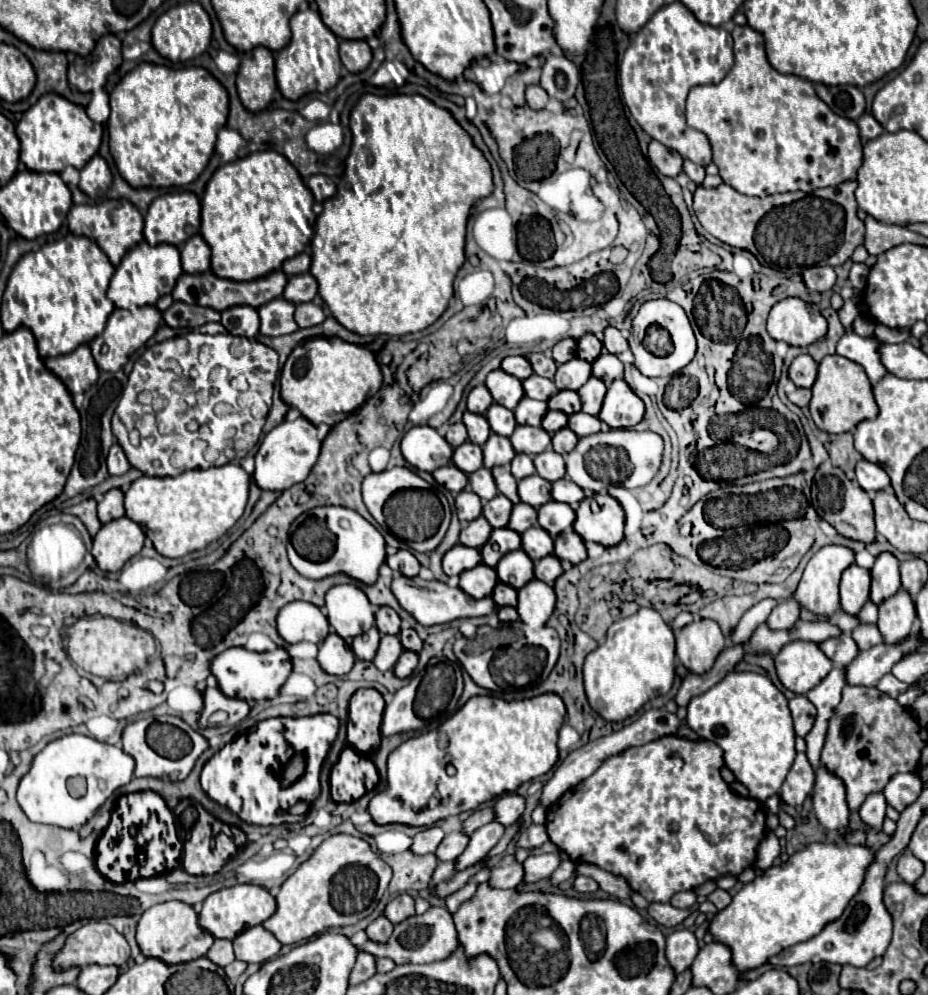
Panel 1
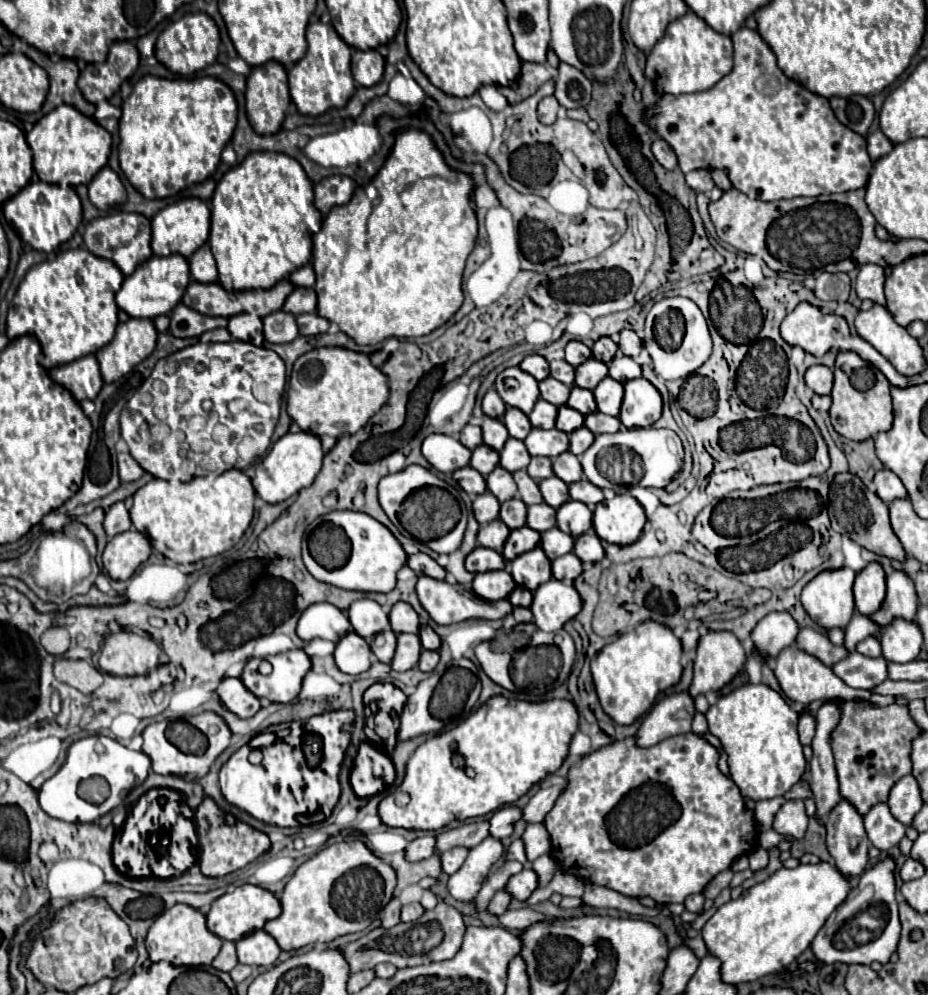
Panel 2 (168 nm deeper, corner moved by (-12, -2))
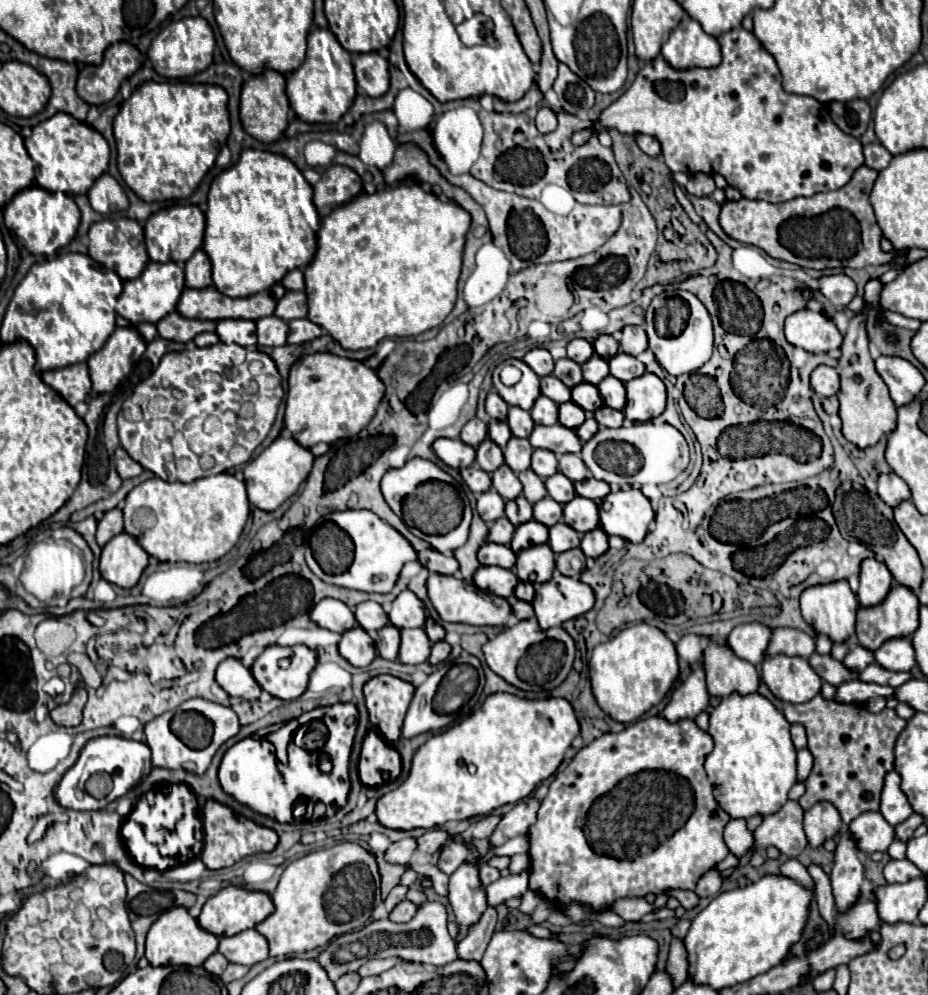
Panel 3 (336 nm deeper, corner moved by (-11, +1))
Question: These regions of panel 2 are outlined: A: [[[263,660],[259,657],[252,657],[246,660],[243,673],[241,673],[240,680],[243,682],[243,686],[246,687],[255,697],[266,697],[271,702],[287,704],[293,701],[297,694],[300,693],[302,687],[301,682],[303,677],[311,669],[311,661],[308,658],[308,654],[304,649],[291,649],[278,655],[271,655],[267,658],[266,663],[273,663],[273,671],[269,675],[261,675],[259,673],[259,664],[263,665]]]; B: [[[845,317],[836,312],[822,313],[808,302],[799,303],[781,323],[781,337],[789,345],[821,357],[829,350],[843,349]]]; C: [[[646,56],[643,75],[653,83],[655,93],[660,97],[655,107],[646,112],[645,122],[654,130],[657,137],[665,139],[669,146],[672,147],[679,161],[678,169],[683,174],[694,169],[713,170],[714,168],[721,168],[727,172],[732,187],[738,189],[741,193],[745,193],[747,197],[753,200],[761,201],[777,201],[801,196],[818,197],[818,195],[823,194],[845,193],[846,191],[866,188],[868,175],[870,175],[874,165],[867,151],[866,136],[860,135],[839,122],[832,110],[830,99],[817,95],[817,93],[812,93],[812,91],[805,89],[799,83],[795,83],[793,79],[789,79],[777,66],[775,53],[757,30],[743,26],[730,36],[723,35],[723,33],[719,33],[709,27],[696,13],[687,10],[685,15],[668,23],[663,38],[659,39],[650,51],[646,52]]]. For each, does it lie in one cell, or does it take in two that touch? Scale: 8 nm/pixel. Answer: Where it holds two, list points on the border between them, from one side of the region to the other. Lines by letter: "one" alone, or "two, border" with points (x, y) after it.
A: one
B: one
C: two, border (730, 36), (733, 66), (728, 74), (710, 89), (660, 97)

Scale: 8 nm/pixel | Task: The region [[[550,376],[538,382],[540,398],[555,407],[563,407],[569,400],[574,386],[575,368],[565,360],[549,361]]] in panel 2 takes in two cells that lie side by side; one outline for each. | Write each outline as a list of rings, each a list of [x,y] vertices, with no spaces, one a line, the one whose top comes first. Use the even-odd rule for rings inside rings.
[[[565,360],[560,361],[549,361],[549,372],[550,376],[561,383],[565,383],[569,387],[574,386],[574,377],[575,377],[575,368],[573,365],[570,365]]]
[[[547,376],[543,381],[538,382],[540,398],[545,399],[555,407],[563,407],[569,400],[571,388],[551,376]]]

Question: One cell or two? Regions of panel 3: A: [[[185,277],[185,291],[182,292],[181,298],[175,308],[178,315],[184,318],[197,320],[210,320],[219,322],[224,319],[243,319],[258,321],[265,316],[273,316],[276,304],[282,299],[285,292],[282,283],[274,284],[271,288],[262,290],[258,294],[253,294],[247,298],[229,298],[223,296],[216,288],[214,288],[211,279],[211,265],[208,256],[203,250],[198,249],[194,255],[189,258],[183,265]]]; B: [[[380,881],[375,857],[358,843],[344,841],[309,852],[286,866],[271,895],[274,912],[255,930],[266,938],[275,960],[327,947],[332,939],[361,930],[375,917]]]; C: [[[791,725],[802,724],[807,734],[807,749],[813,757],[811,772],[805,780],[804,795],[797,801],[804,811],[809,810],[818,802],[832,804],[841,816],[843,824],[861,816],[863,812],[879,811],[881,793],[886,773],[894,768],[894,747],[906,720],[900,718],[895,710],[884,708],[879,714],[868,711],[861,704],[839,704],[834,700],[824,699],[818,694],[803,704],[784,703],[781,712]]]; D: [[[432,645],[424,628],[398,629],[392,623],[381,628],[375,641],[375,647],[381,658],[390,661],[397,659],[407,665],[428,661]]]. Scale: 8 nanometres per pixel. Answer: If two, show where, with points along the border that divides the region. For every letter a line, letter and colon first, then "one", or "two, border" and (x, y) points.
A: two, border (212, 285), (200, 289), (185, 287)
B: one
C: one
D: two, border (401, 629), (399, 644), (397, 659)

